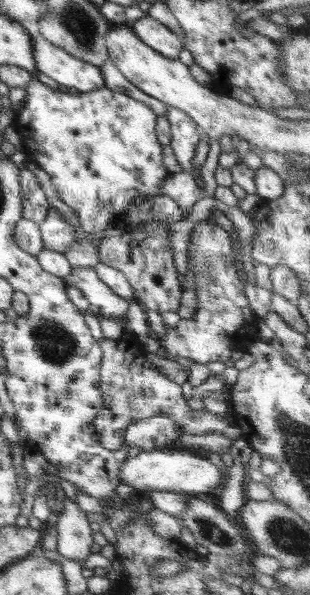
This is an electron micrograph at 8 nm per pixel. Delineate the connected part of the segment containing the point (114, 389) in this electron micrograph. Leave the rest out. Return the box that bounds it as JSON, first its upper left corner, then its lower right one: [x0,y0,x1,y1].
[94,331,242,449]

